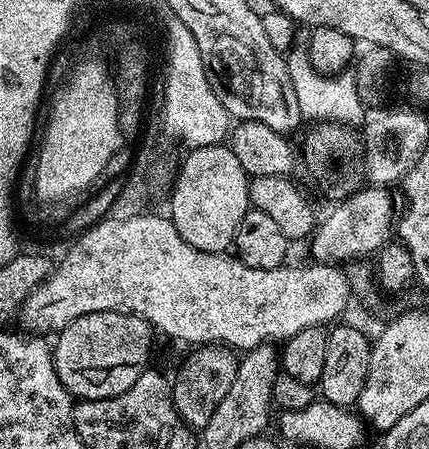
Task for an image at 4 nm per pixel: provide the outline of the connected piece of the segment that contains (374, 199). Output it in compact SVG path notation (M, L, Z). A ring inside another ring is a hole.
M364 187L358 189L352 197L338 202L327 218L316 224L310 238L311 253L316 262L324 265L339 265L351 261L354 257L367 257L379 252L382 245L390 240L389 229L397 215L397 208L391 202L389 194L383 187Z

